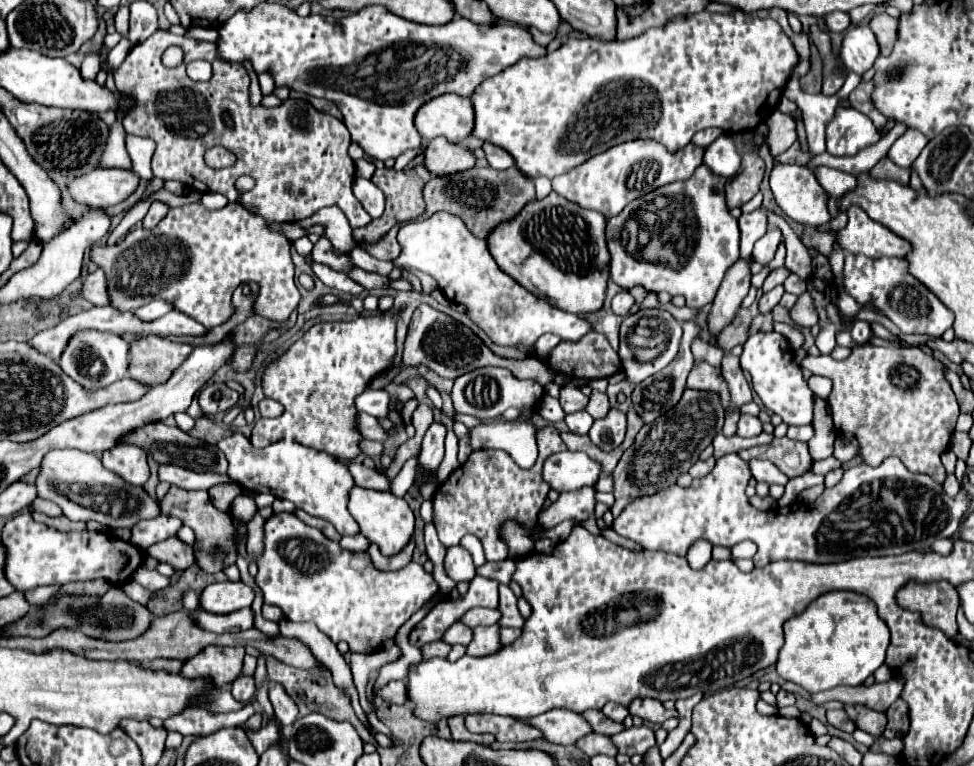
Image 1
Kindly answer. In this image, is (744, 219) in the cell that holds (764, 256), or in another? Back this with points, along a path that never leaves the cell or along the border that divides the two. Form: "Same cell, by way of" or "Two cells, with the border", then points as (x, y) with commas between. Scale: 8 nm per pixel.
Two cells, with the border (752, 255), (755, 242), (757, 242), (759, 238), (762, 238), (765, 235), (765, 232), (767, 231), (768, 227)

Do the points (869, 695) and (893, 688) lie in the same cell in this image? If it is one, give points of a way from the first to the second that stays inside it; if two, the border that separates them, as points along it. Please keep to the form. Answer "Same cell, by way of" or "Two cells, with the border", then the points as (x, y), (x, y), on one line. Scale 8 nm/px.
Same cell, by way of (884, 692), (889, 699), (892, 691)

